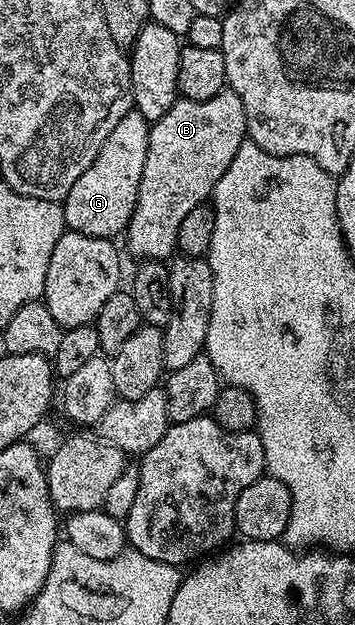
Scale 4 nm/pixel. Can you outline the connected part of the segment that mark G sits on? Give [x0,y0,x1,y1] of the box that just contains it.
[61,111,151,239]

